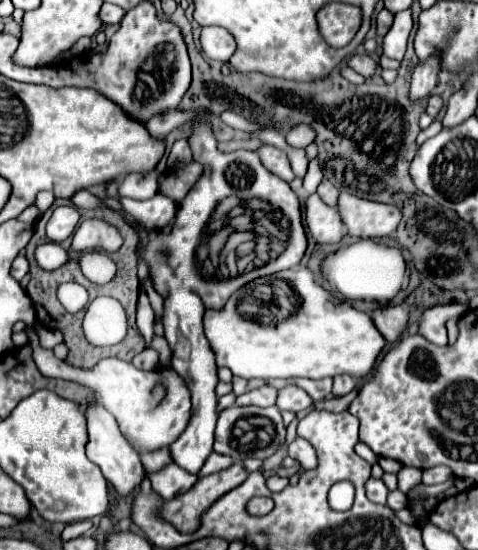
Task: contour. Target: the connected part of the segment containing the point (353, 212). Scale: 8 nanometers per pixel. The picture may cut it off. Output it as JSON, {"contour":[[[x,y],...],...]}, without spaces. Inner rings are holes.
{"contour":[[[349,193],[339,195],[339,213],[351,237],[379,239],[397,231],[403,213],[395,205],[359,199]]]}

